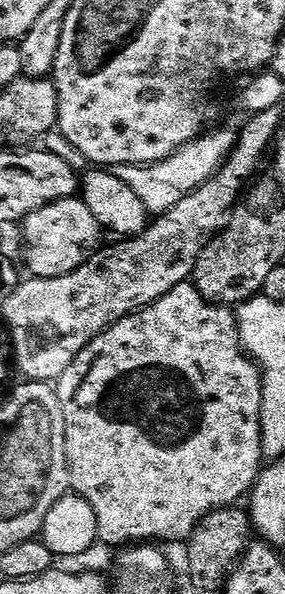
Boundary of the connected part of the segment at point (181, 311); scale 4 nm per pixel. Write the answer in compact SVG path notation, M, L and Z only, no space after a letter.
M192 283L185 285L177 285L172 287L172 291L168 291L168 295L164 295L158 301L144 309L132 313L128 317L122 317L109 329L105 329L95 341L88 347L84 347L84 351L80 351L80 355L76 355L76 359L72 363L72 367L68 367L68 371L64 371L64 375L58 378L56 382L56 392L58 405L62 408L64 415L64 431L66 432L66 454L68 455L68 463L70 464L70 487L77 496L85 499L92 507L92 511L96 511L96 527L98 528L98 541L106 545L122 545L129 546L131 543L163 543L162 541L182 541L189 542L190 537L194 534L194 530L198 528L198 524L205 519L212 511L217 509L228 509L239 504L238 501L247 496L250 490L254 488L254 482L258 480L259 473L264 468L264 454L262 451L262 428L260 427L260 407L262 406L262 375L257 365L250 360L249 356L244 352L242 340L238 337L238 323L235 314L229 308L211 305L209 301L204 300L200 295L200 291Z

